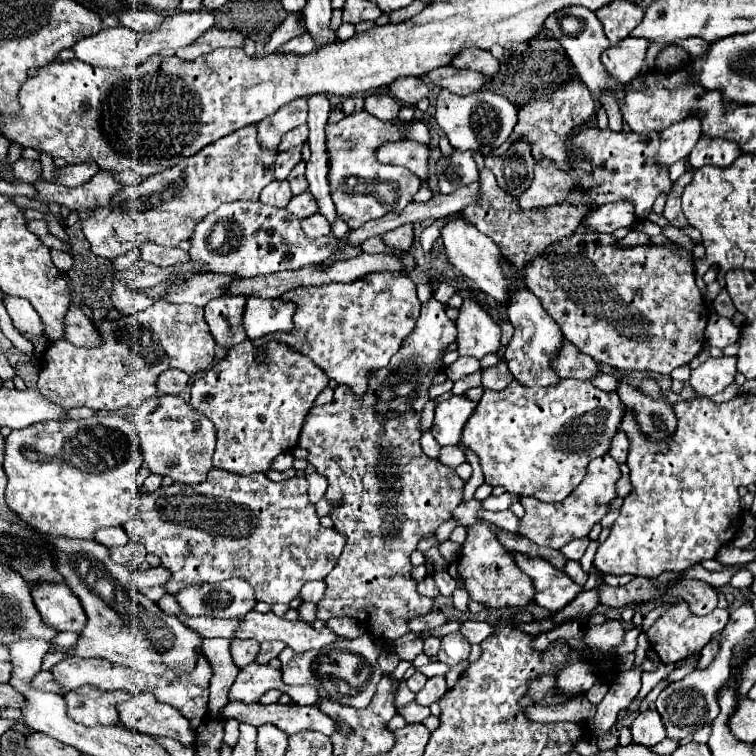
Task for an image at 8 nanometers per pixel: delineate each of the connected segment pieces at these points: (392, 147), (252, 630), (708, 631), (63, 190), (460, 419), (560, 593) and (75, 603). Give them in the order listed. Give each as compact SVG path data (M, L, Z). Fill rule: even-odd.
M400 140L400 142L388 142L376 152L378 160L382 164L398 164L408 168L412 174L416 174L422 182L428 182L428 156L430 148L412 140Z
M248 612L244 618L238 618L240 626L236 630L236 638L252 638L258 642L266 640L280 640L294 652L306 652L306 650L320 650L322 646L328 646L336 640L340 640L332 630L322 628L314 630L306 622L288 622L284 618L278 618L276 614L258 614Z
M680 602L672 608L668 608L656 622L654 626L648 630L648 640L652 644L652 648L656 650L658 658L662 660L662 664L676 664L680 660L686 660L690 656L700 654L700 650L712 640L712 636L720 630L724 630L724 626L728 624L728 610L716 608L712 610L712 614L706 616L696 616L688 610L686 602Z
M98 170L86 184L78 188L60 186L54 182L34 182L36 188L36 200L42 204L60 204L68 206L70 210L96 210L108 206L112 196L116 196L124 186L114 178L112 170Z
M452 396L438 402L436 418L432 424L432 436L440 446L452 446L460 442L460 434L468 418L472 416L476 404L466 396Z
M514 554L516 564L522 572L526 572L536 588L536 604L550 610L552 614L560 612L566 604L570 604L580 592L582 586L572 582L568 574L558 572L542 558L526 558L522 554Z
M44 582L44 586L32 586L32 598L48 626L60 632L80 634L86 624L86 614L80 600L58 582Z

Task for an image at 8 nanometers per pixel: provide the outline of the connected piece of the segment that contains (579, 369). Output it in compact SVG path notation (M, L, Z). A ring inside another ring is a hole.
M564 342L564 348L560 350L560 354L554 358L556 362L552 362L556 366L556 372L560 374L560 378L576 378L576 380L592 380L594 376L600 374L600 366L594 358L582 354L572 342Z

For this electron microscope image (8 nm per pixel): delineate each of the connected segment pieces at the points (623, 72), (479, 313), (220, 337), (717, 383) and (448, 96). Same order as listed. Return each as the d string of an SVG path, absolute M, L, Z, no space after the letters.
M628 36L620 40L618 46L612 46L602 54L602 64L614 78L628 84L640 74L648 46L650 42L644 42L644 38Z
M470 298L460 306L458 326L458 354L484 358L500 348L500 326Z
M220 296L208 302L204 308L214 342L226 350L246 340L242 326L244 302L246 296Z
M734 356L708 358L704 364L692 370L692 376L688 382L694 388L696 396L712 396L722 392L728 384L732 384L734 374L736 374Z
M442 88L436 102L436 122L448 136L452 148L462 152L480 152L482 156L488 156L492 150L500 148L512 134L512 128L516 126L516 108L504 96L498 96L494 92L456 96Z

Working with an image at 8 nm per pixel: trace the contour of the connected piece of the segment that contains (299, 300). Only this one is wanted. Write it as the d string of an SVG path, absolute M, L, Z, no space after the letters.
M388 270L366 274L350 284L322 284L290 290L280 298L296 304L294 328L288 334L270 334L268 338L252 340L256 350L264 352L270 340L286 342L286 346L292 346L292 350L320 366L328 378L348 386L358 396L368 392L368 378L388 366L420 316L420 300L412 278Z

